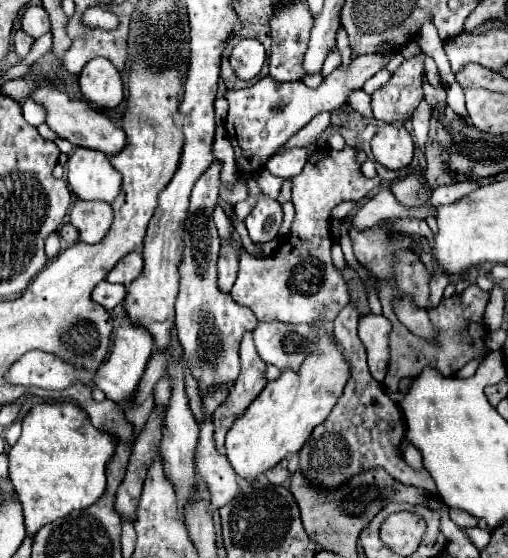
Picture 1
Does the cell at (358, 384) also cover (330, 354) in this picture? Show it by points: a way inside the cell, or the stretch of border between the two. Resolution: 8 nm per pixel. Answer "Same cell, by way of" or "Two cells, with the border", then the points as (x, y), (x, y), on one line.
Two cells, with the border (321, 424), (328, 419), (338, 398), (343, 396), (345, 385), (350, 377), (350, 369), (344, 358), (343, 348), (335, 339), (331, 328)

